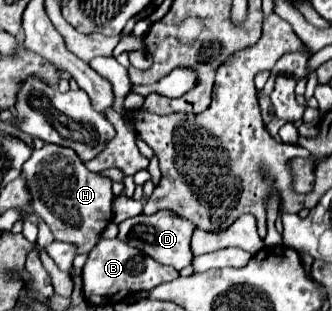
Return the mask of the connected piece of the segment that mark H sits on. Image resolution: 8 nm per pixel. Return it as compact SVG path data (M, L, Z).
M59 145L35 149L23 165L23 175L31 191L31 207L35 215L39 215L49 225L55 239L75 245L77 253L89 253L111 221L111 181L87 171L75 151Z

